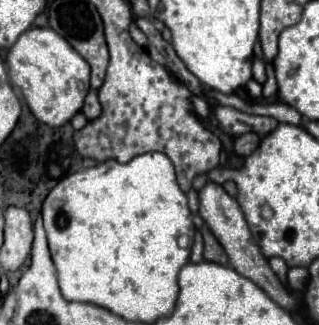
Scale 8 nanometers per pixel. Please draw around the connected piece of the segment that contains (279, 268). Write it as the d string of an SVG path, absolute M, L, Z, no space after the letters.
M270 258L268 262L270 262L274 274L280 278L280 282L282 282L284 286L288 286L288 278L286 278L286 276L288 276L288 266L286 266L286 262L284 262L282 258Z

